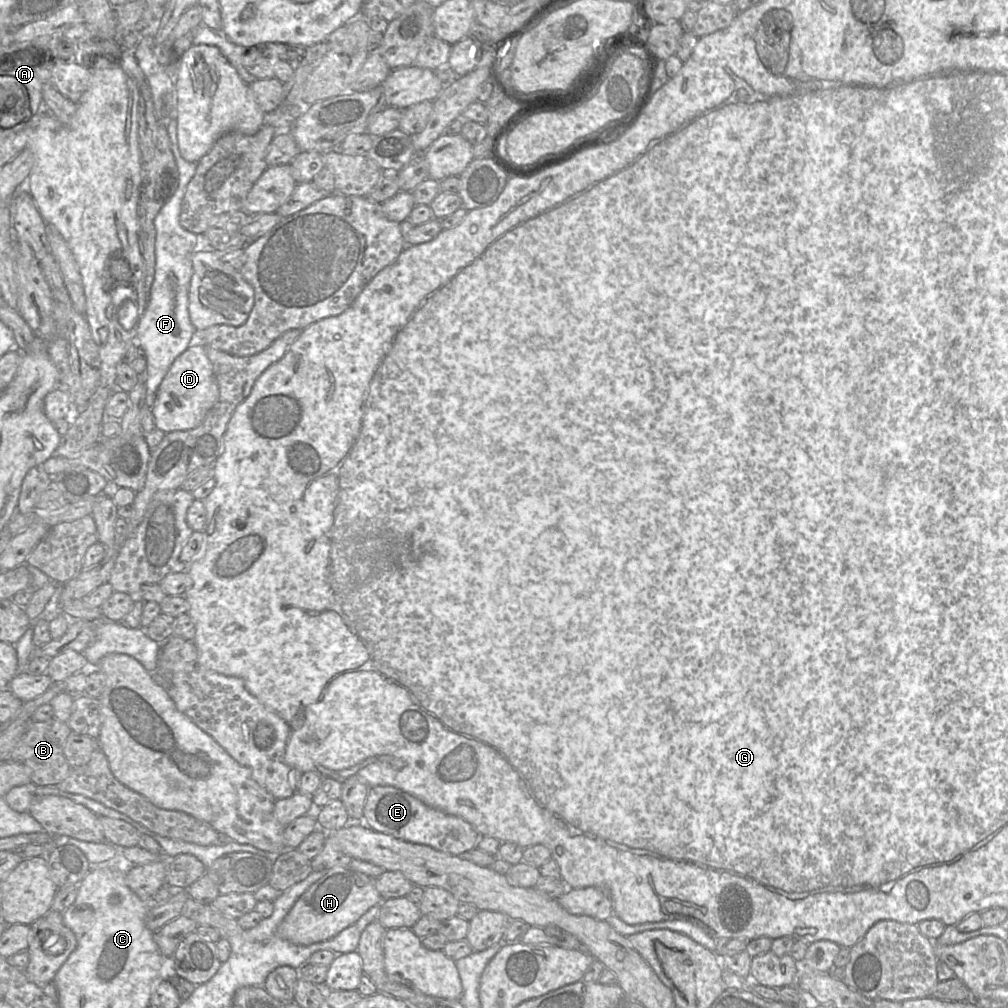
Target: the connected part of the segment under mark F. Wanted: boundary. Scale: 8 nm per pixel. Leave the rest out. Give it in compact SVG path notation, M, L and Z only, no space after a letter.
M177 117L169 118L166 127L179 172L179 184L173 196L164 204L154 220L156 229L155 275L149 302L137 329L140 347L146 353L147 366L141 379L146 386L145 404L150 408L154 405L158 388L172 363L190 346L190 341L196 331L189 317L188 292L193 275L191 255L194 253L198 234L181 226L180 213L187 185L196 172L197 163L186 161L180 154L177 139Z

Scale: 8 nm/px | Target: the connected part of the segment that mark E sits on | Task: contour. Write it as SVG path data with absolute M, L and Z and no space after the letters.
M389 785L370 787L364 806L363 823L375 831L425 844L451 855L470 852L481 836L463 818L430 807L408 792Z

